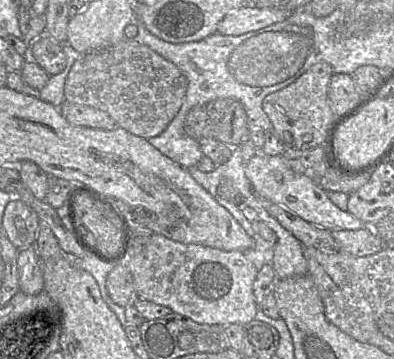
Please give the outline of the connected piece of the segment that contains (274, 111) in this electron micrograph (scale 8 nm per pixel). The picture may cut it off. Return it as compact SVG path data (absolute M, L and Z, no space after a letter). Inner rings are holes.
M316 63L288 86L267 95L262 102L274 133L286 148L309 150L323 145L335 115L328 100L331 65Z

